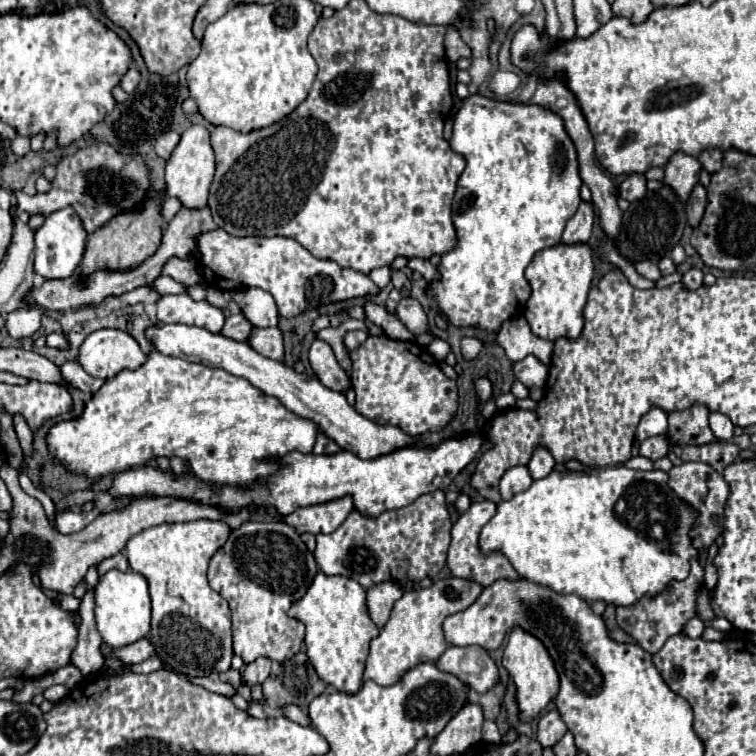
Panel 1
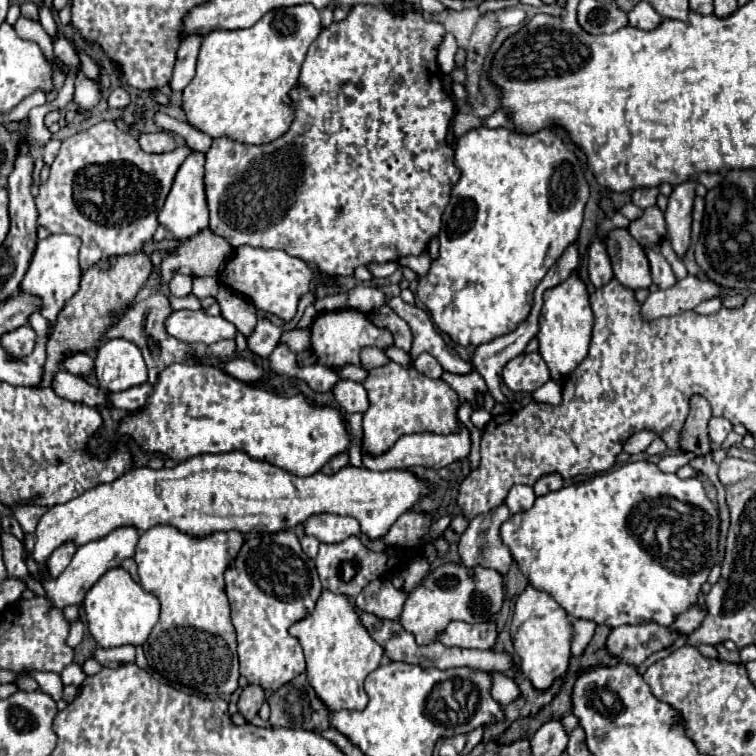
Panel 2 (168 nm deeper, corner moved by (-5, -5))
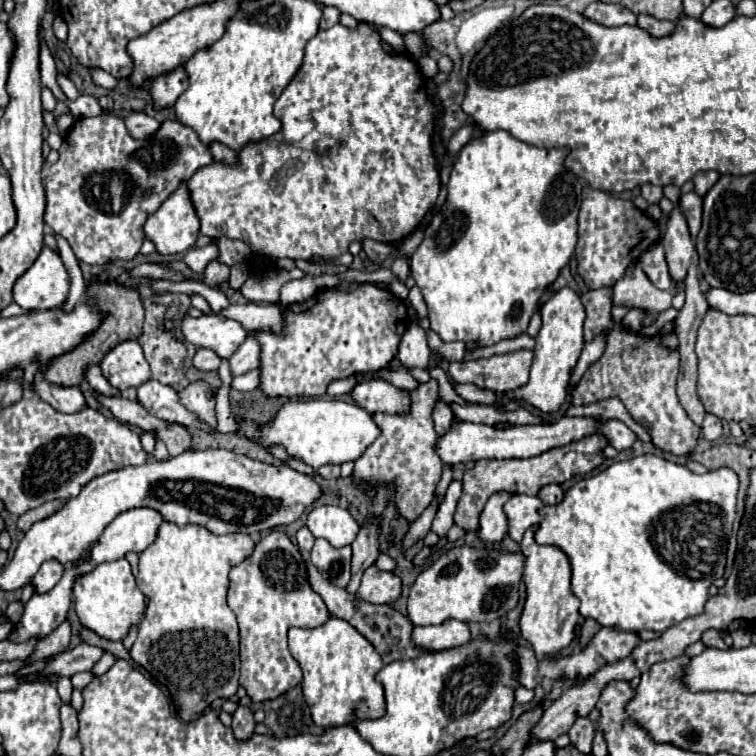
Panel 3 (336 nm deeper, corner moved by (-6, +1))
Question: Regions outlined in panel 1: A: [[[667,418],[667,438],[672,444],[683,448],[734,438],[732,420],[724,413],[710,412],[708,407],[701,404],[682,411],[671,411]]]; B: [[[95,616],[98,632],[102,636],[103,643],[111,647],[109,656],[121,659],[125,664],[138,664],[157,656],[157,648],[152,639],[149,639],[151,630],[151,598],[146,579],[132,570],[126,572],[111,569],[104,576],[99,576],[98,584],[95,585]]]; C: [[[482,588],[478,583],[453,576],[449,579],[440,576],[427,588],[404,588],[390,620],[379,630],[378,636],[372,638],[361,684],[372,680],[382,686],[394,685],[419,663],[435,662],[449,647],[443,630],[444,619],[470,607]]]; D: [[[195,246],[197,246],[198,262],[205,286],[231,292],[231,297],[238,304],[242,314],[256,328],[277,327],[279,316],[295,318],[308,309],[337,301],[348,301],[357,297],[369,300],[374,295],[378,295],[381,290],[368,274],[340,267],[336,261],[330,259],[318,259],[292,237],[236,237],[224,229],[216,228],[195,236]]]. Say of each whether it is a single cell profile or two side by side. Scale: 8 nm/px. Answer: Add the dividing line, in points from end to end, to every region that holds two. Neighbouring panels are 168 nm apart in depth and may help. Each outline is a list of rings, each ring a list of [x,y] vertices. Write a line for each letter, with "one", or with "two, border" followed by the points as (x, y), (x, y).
A: two, border (710, 412), (708, 415), (708, 426), (717, 439)
B: two, border (148, 637), (145, 636), (135, 642), (112, 649)
C: one
D: two, border (231, 292), (236, 288), (245, 286), (263, 288), (275, 300), (279, 315)

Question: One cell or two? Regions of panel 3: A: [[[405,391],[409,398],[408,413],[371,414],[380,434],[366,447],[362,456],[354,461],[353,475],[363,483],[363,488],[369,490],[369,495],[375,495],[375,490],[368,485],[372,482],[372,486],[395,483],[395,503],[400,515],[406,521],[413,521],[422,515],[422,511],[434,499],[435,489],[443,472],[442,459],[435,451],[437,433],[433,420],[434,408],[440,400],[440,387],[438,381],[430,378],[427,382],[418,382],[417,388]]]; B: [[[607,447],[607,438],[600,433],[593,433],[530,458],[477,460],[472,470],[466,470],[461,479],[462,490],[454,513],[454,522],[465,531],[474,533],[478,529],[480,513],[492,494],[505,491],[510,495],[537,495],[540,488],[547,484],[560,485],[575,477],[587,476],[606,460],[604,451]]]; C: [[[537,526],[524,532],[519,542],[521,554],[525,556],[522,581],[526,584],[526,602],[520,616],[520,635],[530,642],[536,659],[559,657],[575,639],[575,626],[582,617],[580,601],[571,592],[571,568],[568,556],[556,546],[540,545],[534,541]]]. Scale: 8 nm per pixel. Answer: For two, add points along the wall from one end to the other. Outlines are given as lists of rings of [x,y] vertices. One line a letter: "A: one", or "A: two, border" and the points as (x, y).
A: one
B: one
C: one

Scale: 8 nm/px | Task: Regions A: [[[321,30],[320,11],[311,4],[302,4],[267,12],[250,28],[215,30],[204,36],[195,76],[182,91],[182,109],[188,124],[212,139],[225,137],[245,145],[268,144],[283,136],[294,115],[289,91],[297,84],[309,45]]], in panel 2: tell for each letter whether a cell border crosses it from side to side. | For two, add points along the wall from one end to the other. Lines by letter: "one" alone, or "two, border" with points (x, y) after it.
A: one

